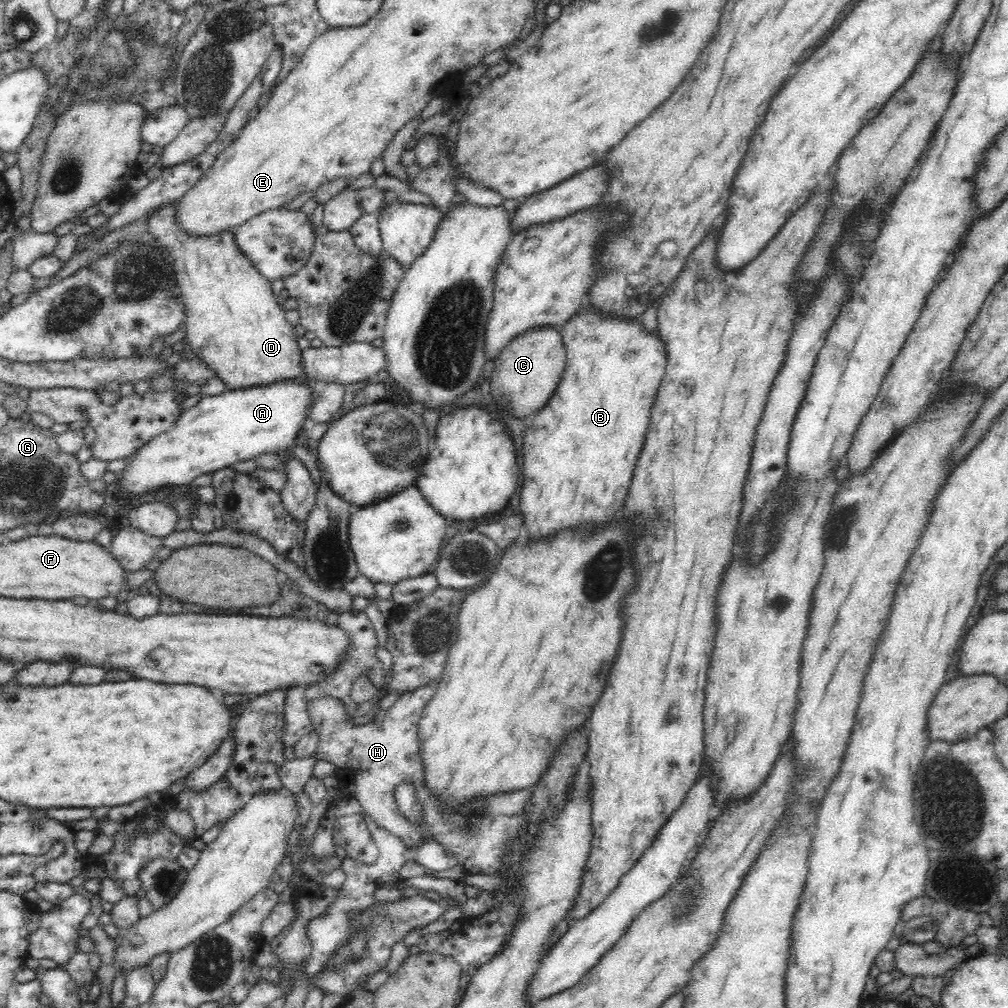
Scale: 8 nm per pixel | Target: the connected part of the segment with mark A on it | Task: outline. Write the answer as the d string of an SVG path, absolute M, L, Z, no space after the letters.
M280 380L272 384L262 386L246 386L246 388L228 389L216 396L204 396L199 404L190 408L187 412L180 414L174 427L165 434L154 438L142 448L134 452L129 465L123 474L122 490L128 495L138 495L150 492L155 488L162 488L166 484L182 486L190 484L196 476L208 474L214 470L220 470L232 466L237 462L252 460L260 454L282 454L289 452L291 456L302 461L314 479L314 484L319 481L322 475L317 466L316 455L309 454L304 446L298 442L298 436L304 427L307 426L310 412L317 402L320 394L314 388L314 382L307 380Z

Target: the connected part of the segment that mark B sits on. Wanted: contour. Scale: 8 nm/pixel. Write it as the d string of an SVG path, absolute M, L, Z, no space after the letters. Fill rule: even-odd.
M584 307L571 316L563 325L562 330L559 330L566 347L566 366L564 373L554 394L550 396L550 402L546 402L546 406L542 406L536 414L532 414L526 424L524 430L524 462L522 472L524 473L524 482L522 486L522 494L520 494L520 505L522 508L522 516L524 517L524 525L528 531L527 537L536 539L544 534L552 534L554 530L560 530L562 526L584 526L586 522L604 522L614 518L614 514L618 512L618 508L622 506L622 500L628 496L628 486L632 482L634 468L644 441L646 433L649 430L650 414L652 406L656 399L660 383L664 379L667 368L667 352L666 345L662 341L662 337L658 335L658 331L648 331L642 326L642 321L632 317L620 317L620 315L610 315L600 312L598 307Z

